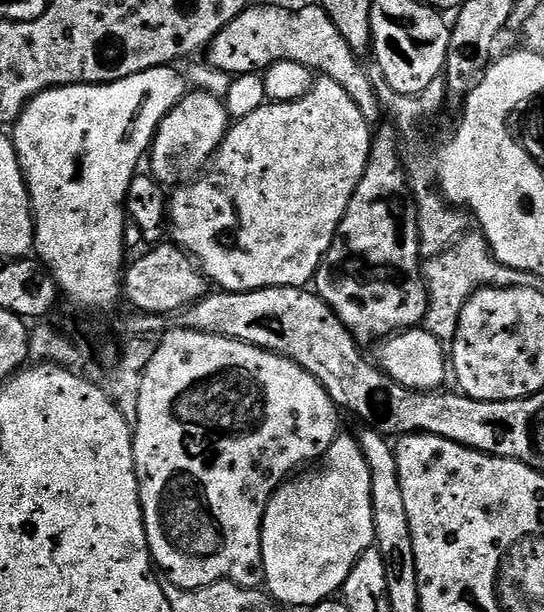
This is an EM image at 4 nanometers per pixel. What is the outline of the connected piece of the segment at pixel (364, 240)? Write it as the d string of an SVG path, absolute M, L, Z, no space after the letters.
M384 124L375 131L368 167L362 180L358 180L358 188L346 208L346 216L342 216L342 224L318 268L314 290L360 344L375 343L399 331L419 327L424 321L428 307L428 285L422 273L418 212L412 199L412 189L408 187L408 172L395 125Z

